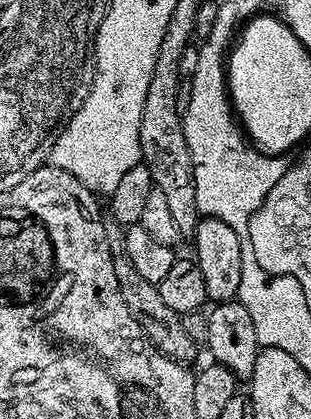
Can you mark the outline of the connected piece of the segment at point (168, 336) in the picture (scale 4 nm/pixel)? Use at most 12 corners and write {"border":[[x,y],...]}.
{"border":[[106,218],[115,281],[131,317],[164,355],[192,364],[199,347],[157,284],[131,265],[121,224]]}

